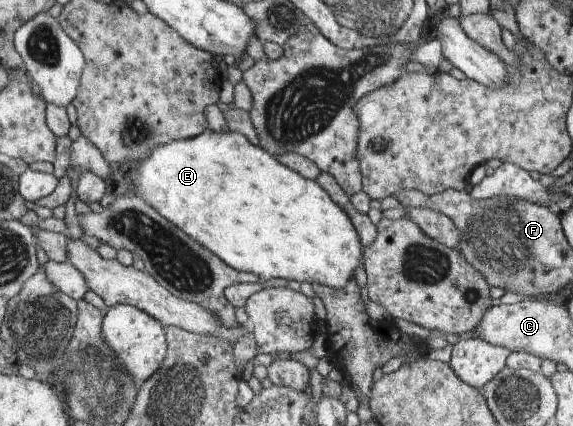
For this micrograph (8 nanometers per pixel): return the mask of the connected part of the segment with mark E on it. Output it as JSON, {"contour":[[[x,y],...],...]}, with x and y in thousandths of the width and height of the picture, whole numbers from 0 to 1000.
{"contour":[[[361,300],[358,312],[332,326],[316,326],[297,336],[269,343],[262,359],[236,385],[225,385],[208,401],[220,406],[232,432],[237,460],[246,462],[262,479],[281,507],[295,521],[314,533],[335,561],[351,570],[361,587],[380,599],[389,615],[415,636],[428,636],[452,646],[459,662],[473,653],[497,653],[497,657],[517,657],[518,662],[558,662],[567,671],[599,676],[618,648],[620,631],[632,622],[632,570],[627,568],[625,542],[618,523],[611,519],[606,502],[574,462],[574,451],[550,420],[532,418],[520,401],[508,399],[490,376],[454,340],[445,343],[421,312],[410,308],[382,310]]]}

